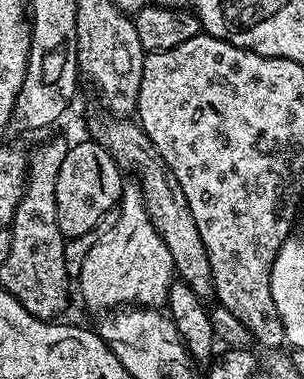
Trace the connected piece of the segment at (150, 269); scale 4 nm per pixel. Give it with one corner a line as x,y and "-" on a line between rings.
137,184
122,187
122,196
116,207
116,228
104,232
88,256
76,280
76,290
97,312
113,312
119,308
158,308
170,295
170,285
176,280
172,256
160,240
160,232
150,219
142,188

